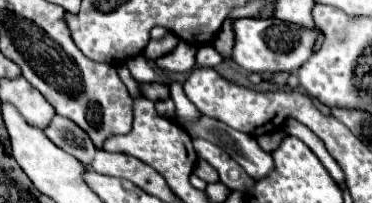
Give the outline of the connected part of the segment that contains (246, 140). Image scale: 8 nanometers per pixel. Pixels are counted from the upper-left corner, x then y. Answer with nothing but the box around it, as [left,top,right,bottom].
[183,114,273,180]

